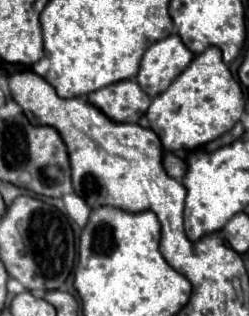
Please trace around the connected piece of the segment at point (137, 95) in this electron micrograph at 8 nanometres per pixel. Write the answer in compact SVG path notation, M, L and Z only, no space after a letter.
M118 81L92 91L88 101L118 123L138 123L152 103L136 81Z

